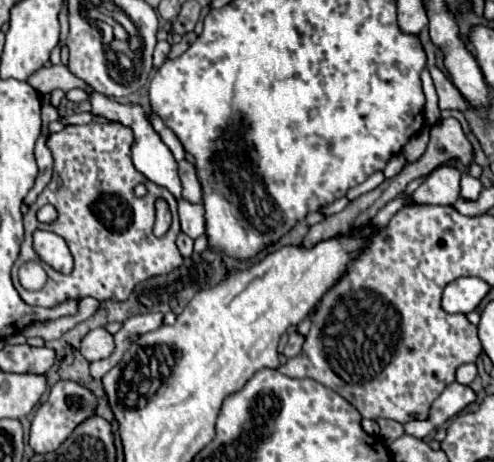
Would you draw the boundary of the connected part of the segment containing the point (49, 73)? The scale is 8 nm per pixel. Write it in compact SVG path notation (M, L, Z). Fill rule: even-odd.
M52 65L52 67L42 67L36 73L32 73L28 77L28 83L42 95L52 93L54 89L62 89L62 91L70 91L74 87L82 87L88 93L92 91L92 87L86 87L86 83L82 83L80 79L74 79L74 75L70 75L68 67L64 65Z

